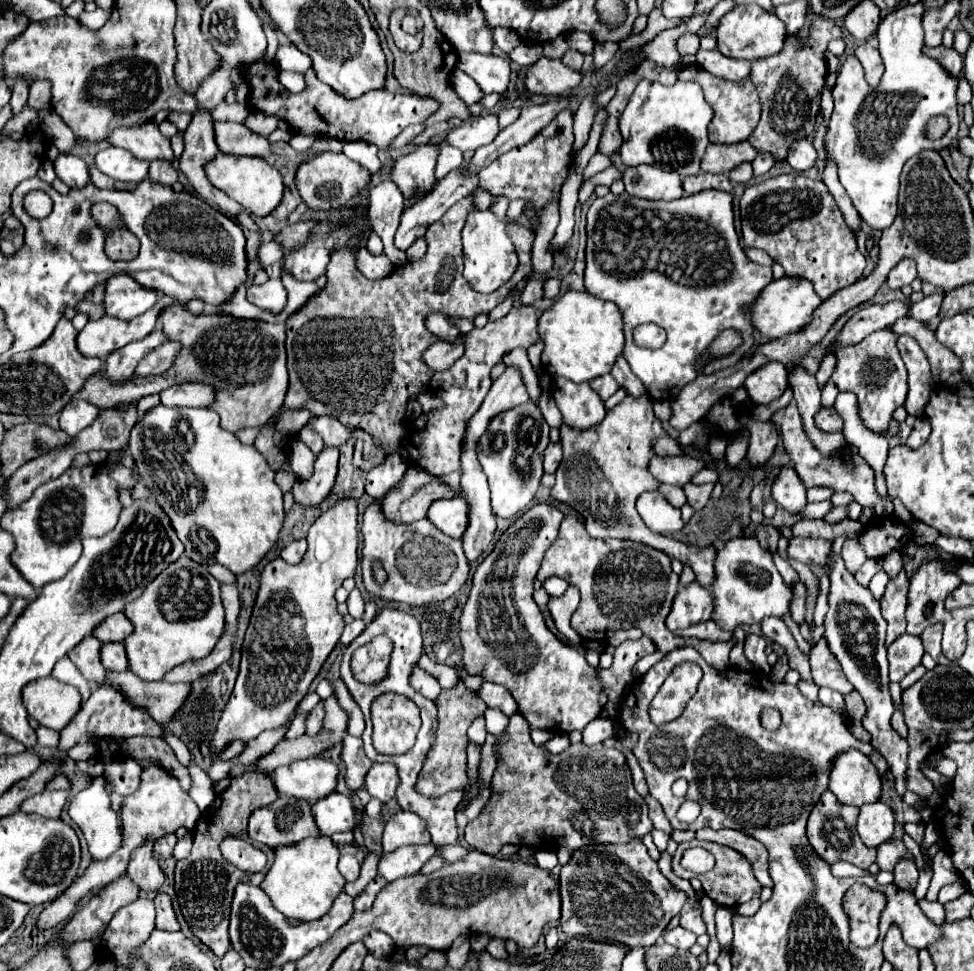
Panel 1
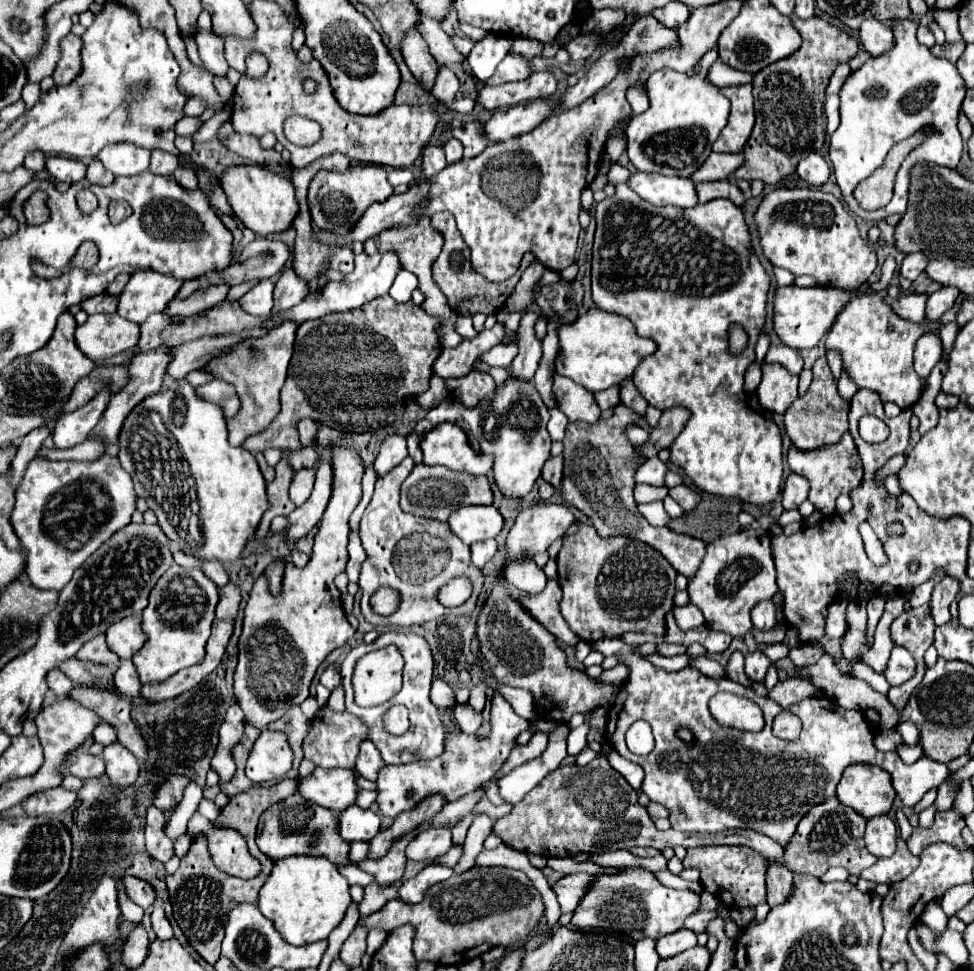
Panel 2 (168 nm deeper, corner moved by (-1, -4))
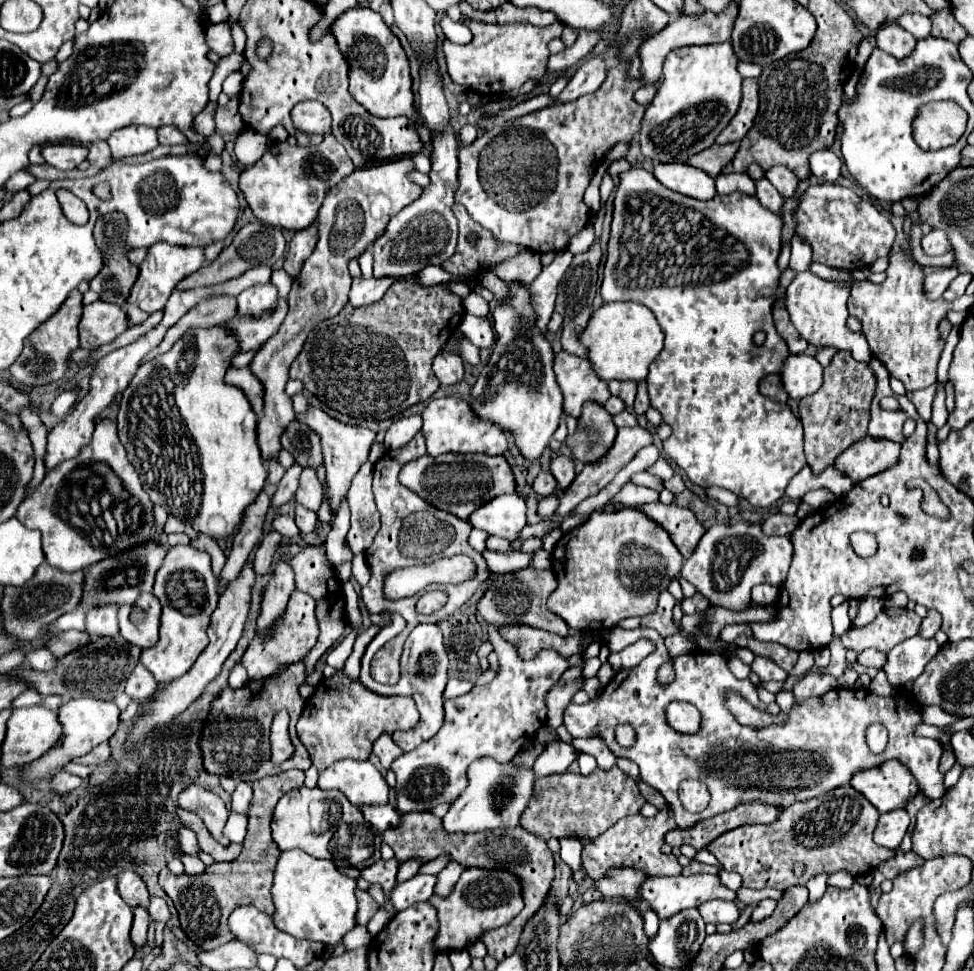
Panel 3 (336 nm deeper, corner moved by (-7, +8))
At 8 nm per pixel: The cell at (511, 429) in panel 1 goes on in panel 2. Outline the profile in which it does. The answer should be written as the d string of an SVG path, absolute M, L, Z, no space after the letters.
M511 381L503 387L497 387L495 399L491 403L481 401L477 409L467 409L461 405L459 399L447 397L441 405L433 407L425 419L421 419L413 433L407 435L407 449L409 457L413 457L415 463L421 463L421 451L419 451L419 441L421 435L433 429L439 423L445 423L447 417L457 417L457 423L465 429L471 447L477 453L483 455L493 455L493 481L499 487L501 495L505 499L523 499L527 493L531 493L537 477L541 475L543 463L551 455L551 439L547 433L547 421L549 413L545 403L541 401L539 393L535 391L533 383L527 381Z

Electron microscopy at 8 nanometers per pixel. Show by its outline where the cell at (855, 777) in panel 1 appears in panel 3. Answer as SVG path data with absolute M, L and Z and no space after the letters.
M885 761L879 767L859 771L851 785L863 793L879 813L893 809L903 809L919 793L917 781L911 777L911 771L899 761Z

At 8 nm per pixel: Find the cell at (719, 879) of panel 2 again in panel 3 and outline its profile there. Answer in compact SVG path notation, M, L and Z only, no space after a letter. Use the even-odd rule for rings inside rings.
M841 785L831 793L813 797L811 801L799 801L781 809L779 817L771 825L741 825L723 833L719 839L707 845L723 865L725 871L735 871L743 877L743 885L749 889L789 889L791 885L805 885L817 873L833 875L847 871L853 877L867 875L877 869L879 863L895 857L895 851L875 845L873 831L879 819L879 811L851 785ZM795 861L807 865L805 879L795 877L791 867Z

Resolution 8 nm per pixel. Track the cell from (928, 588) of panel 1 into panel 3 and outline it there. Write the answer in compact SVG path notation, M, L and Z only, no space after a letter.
M883 609L875 621L867 627L851 627L843 637L841 643L847 649L863 651L875 647L883 653L889 653L897 643L905 641L919 633L921 617L909 609Z

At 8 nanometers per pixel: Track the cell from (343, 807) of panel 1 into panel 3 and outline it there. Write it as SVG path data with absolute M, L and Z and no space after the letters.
M385 803L385 805L365 805L365 807L361 807L361 811L363 811L365 819L379 833L383 833L385 829L397 827L399 821L401 821L401 813L393 805L389 805L389 803Z

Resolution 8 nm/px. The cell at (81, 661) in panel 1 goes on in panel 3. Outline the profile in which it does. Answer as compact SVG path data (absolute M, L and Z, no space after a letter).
M103 605L99 609L87 609L87 633L91 637L117 637L117 605Z

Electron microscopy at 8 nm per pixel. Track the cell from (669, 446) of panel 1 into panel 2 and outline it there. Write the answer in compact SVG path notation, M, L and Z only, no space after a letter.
M635 425L627 429L627 437L629 437L629 441L633 441L635 447L641 447L641 445L645 445L645 443L649 441L649 433L647 433L647 429L643 429L643 427L635 427Z

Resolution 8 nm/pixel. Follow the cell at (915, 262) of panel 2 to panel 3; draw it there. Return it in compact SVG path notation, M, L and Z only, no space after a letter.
M933 229L923 237L923 251L927 255L945 255L947 251L951 251L951 243L941 229Z

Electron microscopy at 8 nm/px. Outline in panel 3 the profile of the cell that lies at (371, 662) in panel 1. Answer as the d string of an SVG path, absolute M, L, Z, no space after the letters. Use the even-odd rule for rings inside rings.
M417 433L407 445L403 445L403 449L393 449L393 451L385 451L379 461L373 465L373 497L375 497L375 503L377 503L377 509L381 513L381 529L373 541L373 545L367 549L367 565L371 569L371 581L363 587L361 591L361 599L365 603L365 607L369 611L397 611L403 615L403 619L407 621L407 627L395 637L391 639L389 643L385 643L385 647L381 651L375 653L373 661L371 661L371 675L375 681L379 683L397 683L399 681L399 657L401 657L401 651L403 651L403 643L405 639L409 637L409 633L419 625L419 623L439 623L443 619L447 619L449 615L453 615L457 609L461 609L481 587L483 583L489 579L489 571L487 571L487 565L483 561L483 557L471 549L471 545L467 543L467 537L471 533L471 525L447 511L441 511L433 505L429 505L427 501L423 501L417 493L413 493L411 489L403 487L397 479L401 467L413 459L419 459L427 453L427 447L425 447L425 439L423 439L423 433ZM453 555L467 555L475 561L477 565L477 571L475 571L475 577L469 579L469 581L463 581L463 583L457 583L457 585L429 585L425 587L421 593L415 593L413 597L405 597L405 599L385 599L385 593L383 593L383 583L385 583L385 577L397 569L397 567L409 567L409 565L423 565L423 563L433 563L441 557L453 557ZM431 589L443 589L449 593L449 601L447 605L437 611L435 615L431 617L425 617L425 615L419 615L417 609L415 609L415 603L417 599L431 591Z

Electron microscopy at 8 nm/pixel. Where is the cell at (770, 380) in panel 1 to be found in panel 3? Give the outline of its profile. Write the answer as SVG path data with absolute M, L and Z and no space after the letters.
M805 353L791 355L791 357L787 357L787 361L783 365L781 381L783 381L789 397L803 399L821 387L823 367L811 355L805 355Z

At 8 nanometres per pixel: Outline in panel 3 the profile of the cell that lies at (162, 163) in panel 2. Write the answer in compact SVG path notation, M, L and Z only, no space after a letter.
M163 125L157 129L159 133L159 143L161 145L181 145L181 143L187 143L187 137L175 129L173 125Z

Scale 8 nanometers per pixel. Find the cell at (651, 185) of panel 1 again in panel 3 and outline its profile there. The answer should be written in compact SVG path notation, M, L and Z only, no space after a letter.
M659 163L655 165L653 175L667 189L699 201L709 201L717 195L715 179L703 173L701 169L695 169L685 163Z

